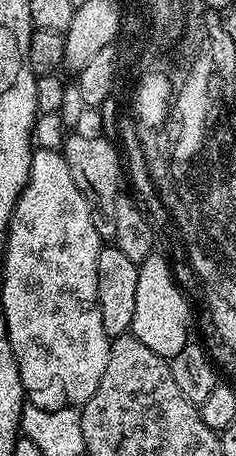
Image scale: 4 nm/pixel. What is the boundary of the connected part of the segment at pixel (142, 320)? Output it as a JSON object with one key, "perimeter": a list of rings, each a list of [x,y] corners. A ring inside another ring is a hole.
{"perimeter":[[[152,254],[145,258],[137,274],[137,302],[133,309],[130,335],[137,337],[158,356],[170,358],[181,354],[181,350],[192,339],[190,307],[192,305],[176,280],[168,257]]]}

